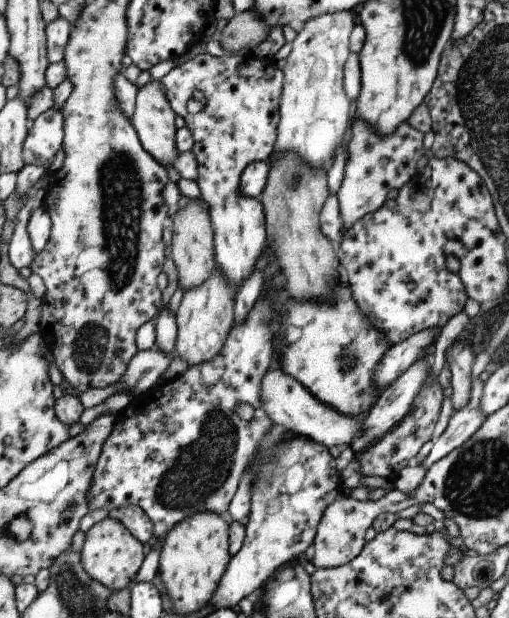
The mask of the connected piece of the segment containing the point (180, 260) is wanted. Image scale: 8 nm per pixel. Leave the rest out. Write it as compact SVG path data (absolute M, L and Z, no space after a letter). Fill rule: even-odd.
M190 199L185 207L180 207L177 213L171 215L171 243L167 248L167 256L173 260L177 269L177 287L181 287L182 293L187 289L199 287L205 279L213 275L215 269L213 253L213 231L210 218L205 206L199 201Z

